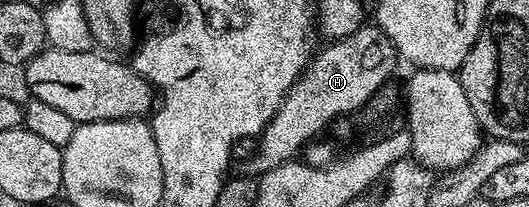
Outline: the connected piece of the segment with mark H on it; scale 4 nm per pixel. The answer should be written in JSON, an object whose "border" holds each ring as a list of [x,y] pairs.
{"border":[[[363,25],[355,33],[342,39],[332,40],[316,52],[309,60],[305,74],[294,83],[285,94],[275,117],[267,124],[259,136],[261,144],[249,159],[248,174],[260,177],[279,165],[290,162],[293,155],[305,144],[316,140],[317,135],[328,123],[336,121],[340,115],[352,116],[360,112],[365,104],[390,82],[393,70],[399,64],[399,56],[391,37],[376,25]]]}

